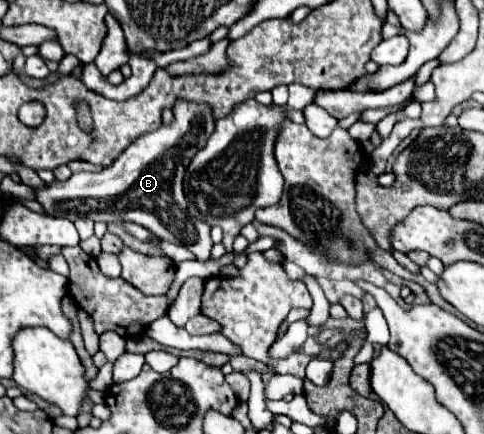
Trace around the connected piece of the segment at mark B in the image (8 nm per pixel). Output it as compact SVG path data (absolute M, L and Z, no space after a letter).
M177 102L173 108L175 120L171 126L161 126L137 138L113 164L99 172L77 172L65 182L53 182L43 190L37 190L39 204L51 214L71 222L89 218L95 222L135 222L153 232L157 238L185 246L199 262L207 262L211 254L209 226L195 220L187 212L187 200L183 194L183 152L189 148L199 150L207 144L215 118L209 106L195 102Z

